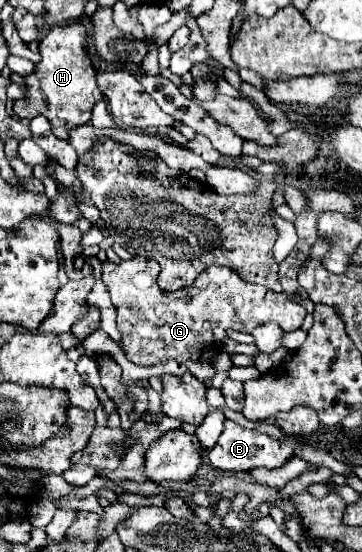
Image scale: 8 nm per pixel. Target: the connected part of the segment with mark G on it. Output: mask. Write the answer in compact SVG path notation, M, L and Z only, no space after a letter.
M134 257L120 265L110 261L104 263L104 283L110 291L112 305L116 307L116 323L122 335L120 345L126 359L134 365L152 366L176 361L186 365L192 375L208 385L216 375L216 371L210 371L210 359L222 351L226 329L250 333L266 321L276 321L284 331L294 331L306 317L306 309L288 299L286 293L248 283L228 267L212 265L204 269L190 287L172 293L158 287L158 273L158 263L146 257Z

